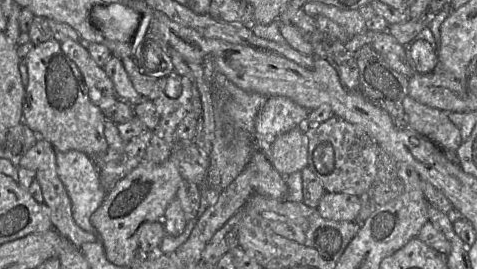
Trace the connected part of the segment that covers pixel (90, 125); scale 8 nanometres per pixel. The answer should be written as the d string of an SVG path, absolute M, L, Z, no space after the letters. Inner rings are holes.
M52 38L35 46L25 57L24 62L27 66L29 80L25 88L23 122L39 138L49 141L58 152L78 150L88 156L104 153L108 148L104 135L107 119L103 111L91 101L82 73L77 65L62 51L61 42Z

